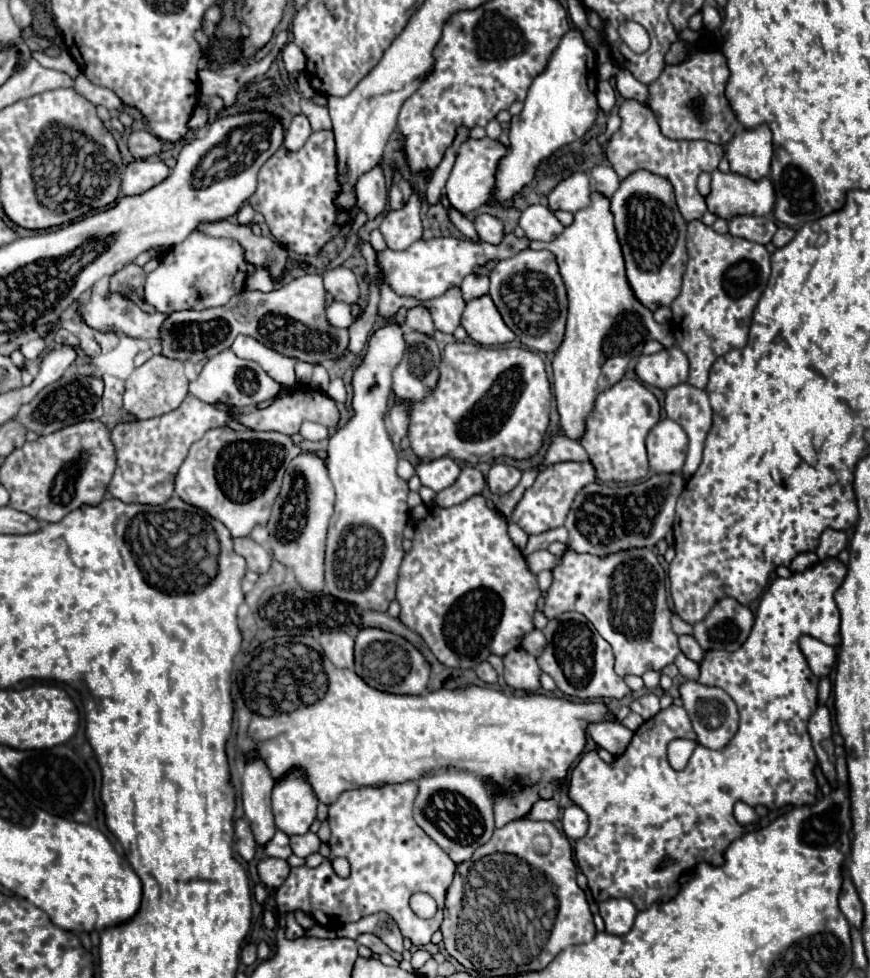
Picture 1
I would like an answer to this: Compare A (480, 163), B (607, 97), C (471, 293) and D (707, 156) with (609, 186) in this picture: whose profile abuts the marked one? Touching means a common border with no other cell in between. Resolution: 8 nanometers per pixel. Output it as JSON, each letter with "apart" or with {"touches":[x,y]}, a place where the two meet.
{"A":"apart","B":"apart","C":"apart","D":{"touches":[614,171]}}

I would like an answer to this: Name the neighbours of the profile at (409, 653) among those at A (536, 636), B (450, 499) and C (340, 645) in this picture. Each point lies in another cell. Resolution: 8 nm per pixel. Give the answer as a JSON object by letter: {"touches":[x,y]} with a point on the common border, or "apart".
{"A":"apart","B":"apart","C":{"touches":[353,652]}}

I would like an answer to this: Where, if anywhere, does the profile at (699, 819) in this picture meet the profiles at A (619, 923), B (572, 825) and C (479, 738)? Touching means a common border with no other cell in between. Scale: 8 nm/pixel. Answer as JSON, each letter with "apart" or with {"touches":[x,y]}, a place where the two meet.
{"A":{"touches":[622,897]},"B":{"touches":[587,818]},"C":{"touches":[571,767]}}

